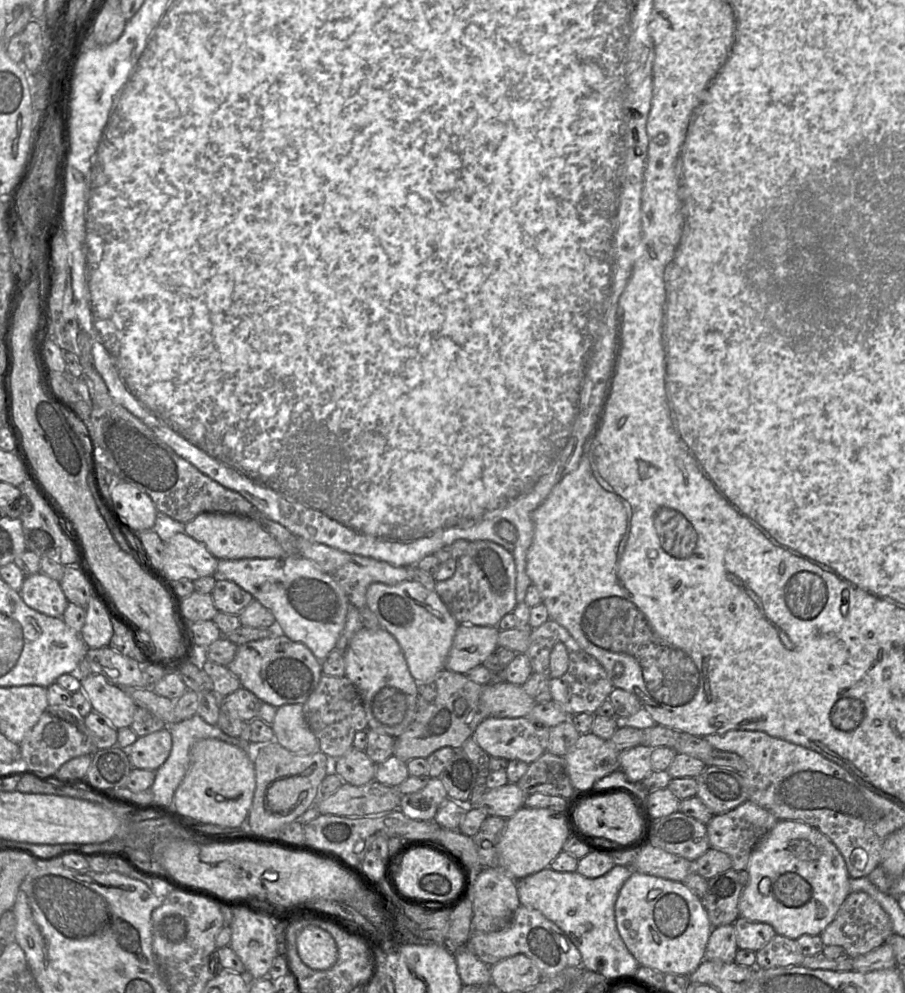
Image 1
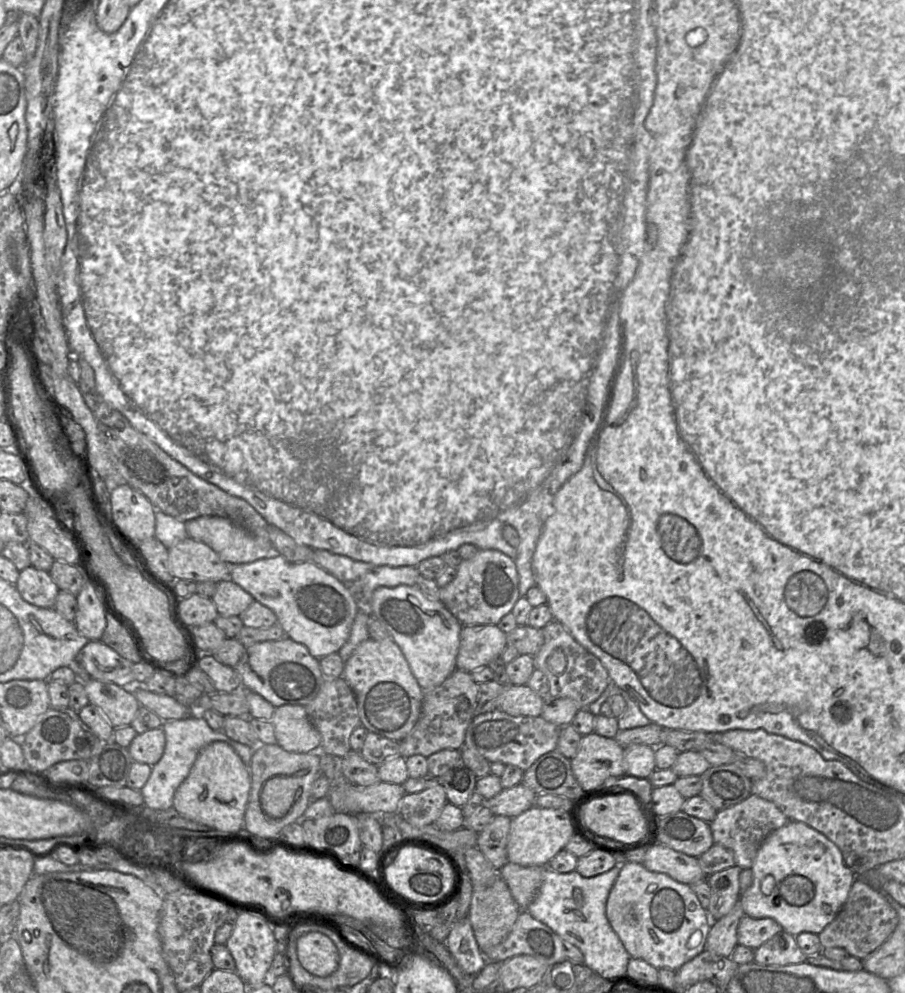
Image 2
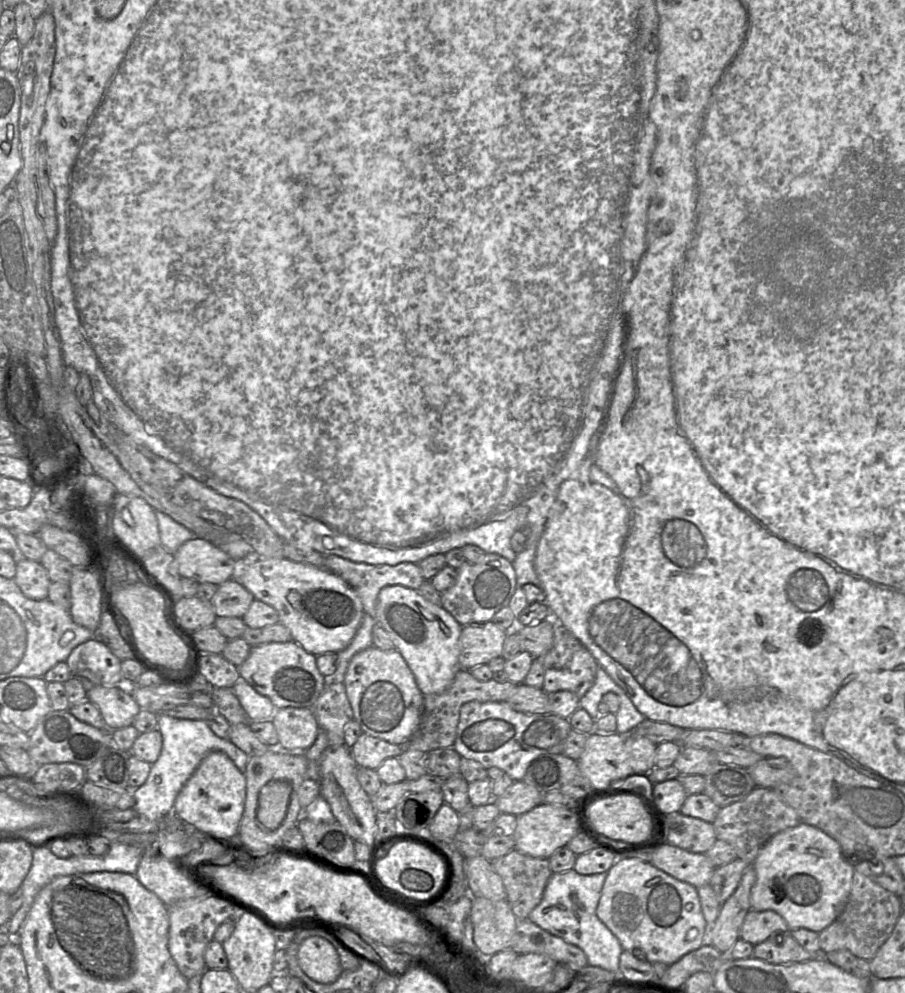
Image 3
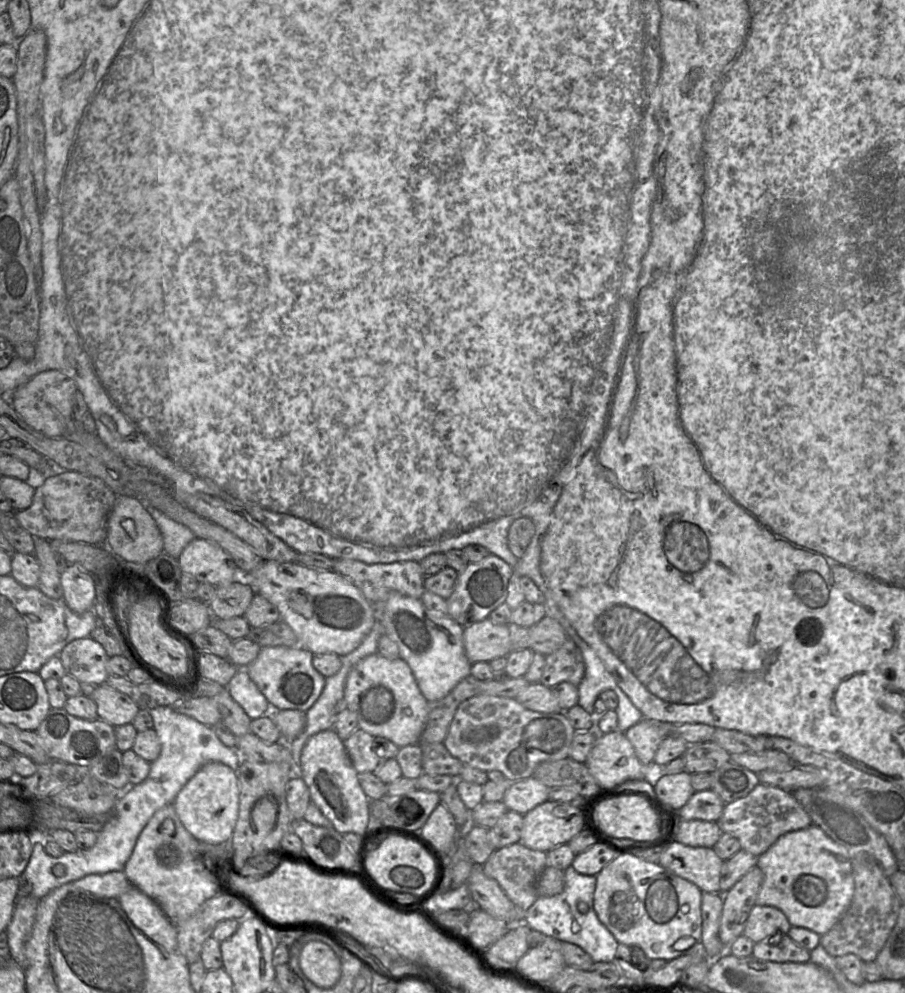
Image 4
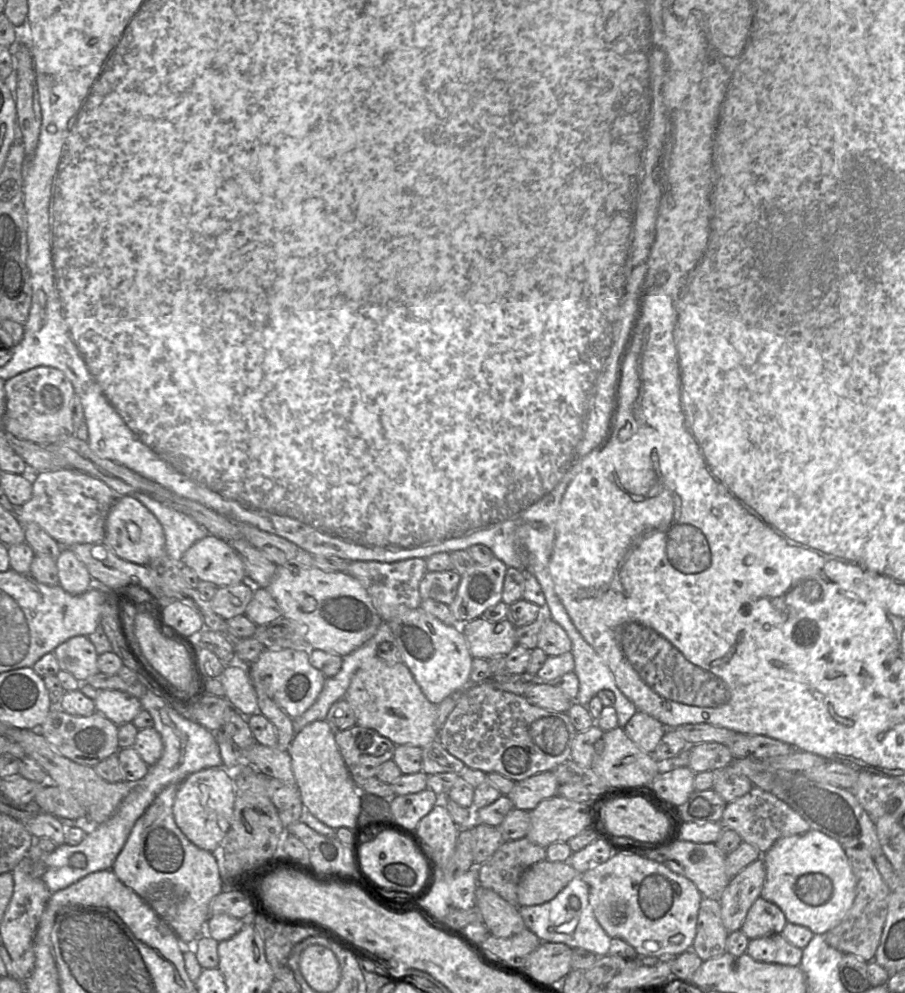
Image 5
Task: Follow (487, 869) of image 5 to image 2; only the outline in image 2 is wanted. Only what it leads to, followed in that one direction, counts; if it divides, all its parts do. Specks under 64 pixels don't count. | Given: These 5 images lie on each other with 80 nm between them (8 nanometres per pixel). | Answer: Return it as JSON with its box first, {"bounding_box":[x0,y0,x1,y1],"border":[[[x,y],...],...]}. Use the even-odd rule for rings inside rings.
{"bounding_box":[499,862,546,911],"border":[[[507,862],[499,871],[499,876],[506,882],[515,902],[521,911],[538,896],[544,882],[546,866],[521,866]]]}

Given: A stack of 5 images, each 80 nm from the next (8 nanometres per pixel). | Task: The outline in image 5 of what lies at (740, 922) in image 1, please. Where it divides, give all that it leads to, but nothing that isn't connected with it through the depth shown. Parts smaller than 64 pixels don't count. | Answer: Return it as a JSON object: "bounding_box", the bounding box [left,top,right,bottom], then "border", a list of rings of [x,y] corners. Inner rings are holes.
{"bounding_box":[740,896,787,940],"border":[[[760,896],[748,910],[740,930],[751,940],[781,933],[787,922],[777,905]]]}

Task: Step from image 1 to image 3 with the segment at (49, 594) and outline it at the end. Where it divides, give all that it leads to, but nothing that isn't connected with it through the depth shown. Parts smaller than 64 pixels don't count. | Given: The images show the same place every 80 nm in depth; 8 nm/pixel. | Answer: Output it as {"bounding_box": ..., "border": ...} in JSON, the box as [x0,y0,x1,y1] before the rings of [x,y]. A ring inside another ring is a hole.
{"bounding_box":[14,558,51,600],"border":[[[26,558],[18,562],[14,580],[27,598],[33,600],[48,598],[51,580],[40,562]]]}

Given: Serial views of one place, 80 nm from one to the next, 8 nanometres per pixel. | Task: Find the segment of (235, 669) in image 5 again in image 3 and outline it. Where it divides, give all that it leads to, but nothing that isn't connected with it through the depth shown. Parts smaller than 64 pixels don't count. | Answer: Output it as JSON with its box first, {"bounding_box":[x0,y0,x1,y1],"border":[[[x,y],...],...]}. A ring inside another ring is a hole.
{"bounding_box":[232,676,276,721],"border":[[[241,676],[233,685],[232,690],[238,698],[249,721],[261,721],[272,718],[276,708],[271,700],[259,694]]]}

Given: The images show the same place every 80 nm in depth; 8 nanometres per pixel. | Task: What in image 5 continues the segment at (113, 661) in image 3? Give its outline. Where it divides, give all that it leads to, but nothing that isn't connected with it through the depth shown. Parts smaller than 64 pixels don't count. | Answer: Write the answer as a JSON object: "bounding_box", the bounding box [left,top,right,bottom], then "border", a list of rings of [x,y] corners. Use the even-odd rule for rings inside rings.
{"bounding_box":[53,636,99,682],"border":[[[75,636],[57,646],[53,651],[60,670],[70,673],[79,682],[99,672],[98,653],[87,636]]]}

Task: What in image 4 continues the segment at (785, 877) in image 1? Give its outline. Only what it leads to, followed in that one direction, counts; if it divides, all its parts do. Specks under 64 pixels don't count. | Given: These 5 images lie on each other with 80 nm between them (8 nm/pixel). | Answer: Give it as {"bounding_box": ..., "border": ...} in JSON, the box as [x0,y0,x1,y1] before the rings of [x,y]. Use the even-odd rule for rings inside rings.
{"bounding_box":[756,824,855,935],"border":[[[811,824],[805,829],[780,836],[758,856],[756,865],[764,874],[756,904],[777,907],[785,914],[791,926],[805,927],[823,935],[838,922],[850,906],[855,890],[852,861],[846,850],[816,825]]]}

